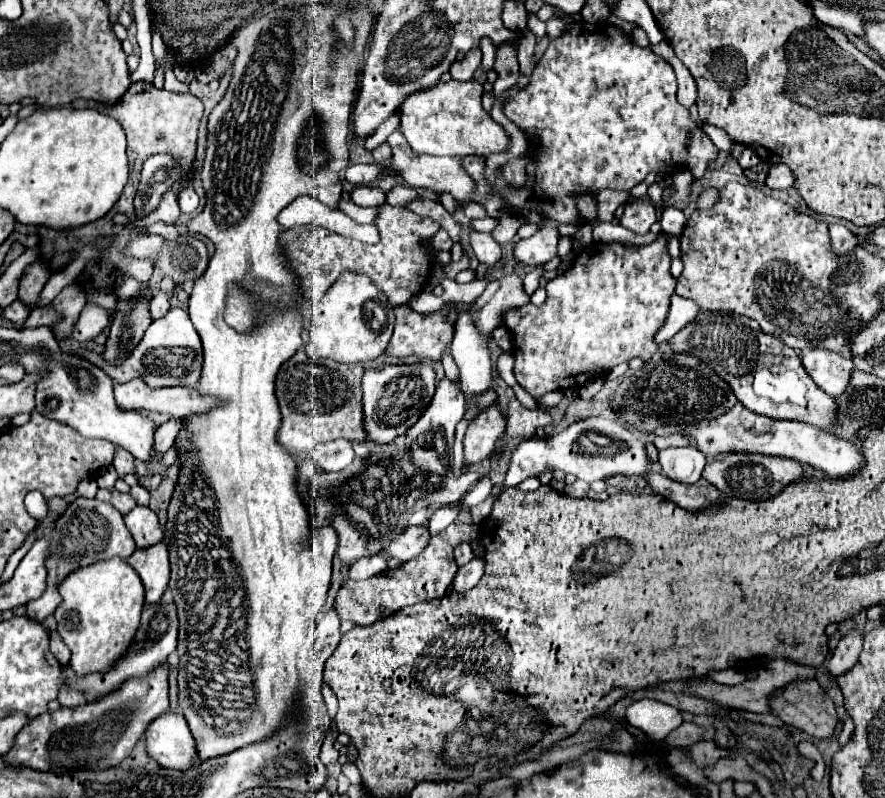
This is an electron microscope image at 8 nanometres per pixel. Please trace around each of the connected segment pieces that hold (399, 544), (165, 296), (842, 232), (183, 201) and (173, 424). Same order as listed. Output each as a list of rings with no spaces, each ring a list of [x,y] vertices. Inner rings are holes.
[[[418,525],[418,527],[408,527],[400,537],[396,537],[390,547],[386,549],[388,557],[398,557],[402,561],[410,561],[414,557],[418,557],[418,553],[422,553],[422,549],[430,543],[430,533],[426,527]]]
[[[158,291],[158,293],[152,297],[152,301],[150,301],[150,315],[152,315],[152,319],[162,317],[162,315],[164,315],[164,313],[170,309],[172,295],[174,295],[174,291],[172,291],[172,293]]]
[[[840,223],[830,225],[830,237],[832,237],[834,251],[840,253],[840,255],[852,251],[858,243],[862,243],[862,239],[858,239],[856,235],[852,235],[852,233],[850,233],[844,225],[840,225]]]
[[[188,187],[186,191],[182,191],[182,195],[178,197],[178,203],[180,203],[180,209],[184,211],[194,211],[198,207],[198,195],[192,187]]]
[[[170,417],[166,423],[162,423],[156,431],[156,451],[158,455],[164,455],[176,441],[178,431],[182,429],[182,419]]]

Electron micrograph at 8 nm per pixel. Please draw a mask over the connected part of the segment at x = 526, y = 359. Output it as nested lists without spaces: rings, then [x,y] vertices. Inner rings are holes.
[[[660,233],[650,245],[622,245],[622,243],[592,243],[578,253],[568,271],[546,283],[548,297],[536,307],[532,303],[522,305],[502,315],[502,325],[512,335],[512,353],[516,357],[514,375],[516,381],[532,395],[542,397],[548,391],[564,391],[578,385],[578,375],[584,373],[584,383],[604,375],[622,361],[640,357],[648,361],[656,351],[654,333],[666,321],[670,309],[670,297],[676,289],[676,279],[670,273],[668,239],[672,235]]]

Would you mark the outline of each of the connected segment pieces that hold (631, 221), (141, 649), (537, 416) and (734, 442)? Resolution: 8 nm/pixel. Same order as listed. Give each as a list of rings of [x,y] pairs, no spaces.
[[[642,199],[642,201],[630,201],[624,207],[624,213],[620,217],[620,225],[624,225],[626,229],[644,235],[650,231],[650,227],[656,223],[656,209],[650,201]]]
[[[168,603],[168,605],[148,605],[142,613],[142,623],[140,629],[136,633],[134,643],[130,645],[128,653],[114,665],[114,669],[110,669],[108,673],[100,675],[100,673],[92,673],[86,677],[76,677],[72,667],[68,667],[68,683],[72,689],[80,691],[80,693],[88,693],[90,699],[96,699],[100,695],[106,695],[114,689],[118,689],[126,679],[132,677],[142,677],[146,673],[150,673],[154,667],[158,667],[160,663],[164,663],[168,659],[168,655],[176,649],[178,645],[178,613],[176,613],[176,605]]]
[[[518,401],[510,403],[510,409],[506,413],[506,433],[504,439],[508,437],[532,437],[538,427],[548,425],[552,419],[546,411],[530,411]]]
[[[736,403],[724,415],[700,421],[692,425],[682,425],[680,433],[692,439],[692,443],[708,457],[714,459],[722,453],[730,451],[748,451],[748,453],[762,453],[762,455],[780,455],[786,459],[796,459],[800,463],[808,463],[814,469],[820,469],[830,479],[850,477],[860,471],[864,465],[860,445],[854,441],[844,441],[840,437],[830,435],[826,429],[818,429],[808,423],[800,421],[784,421],[784,419],[770,419],[764,415],[756,415],[748,411],[742,403]]]

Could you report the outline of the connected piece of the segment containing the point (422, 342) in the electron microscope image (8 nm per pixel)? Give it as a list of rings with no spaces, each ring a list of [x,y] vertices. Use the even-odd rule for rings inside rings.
[[[444,303],[444,307],[440,311],[434,311],[434,313],[428,313],[428,315],[416,313],[408,305],[394,307],[396,327],[394,327],[394,335],[390,339],[386,353],[390,357],[416,357],[416,359],[440,361],[444,351],[450,347],[450,339],[454,335],[454,325],[448,321],[448,311],[454,309],[454,307],[456,307],[456,303]]]

